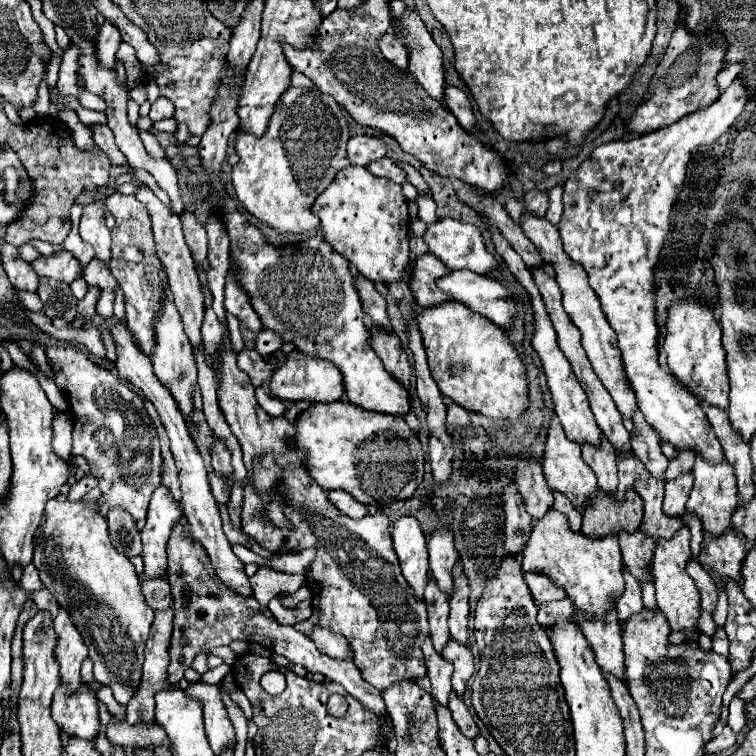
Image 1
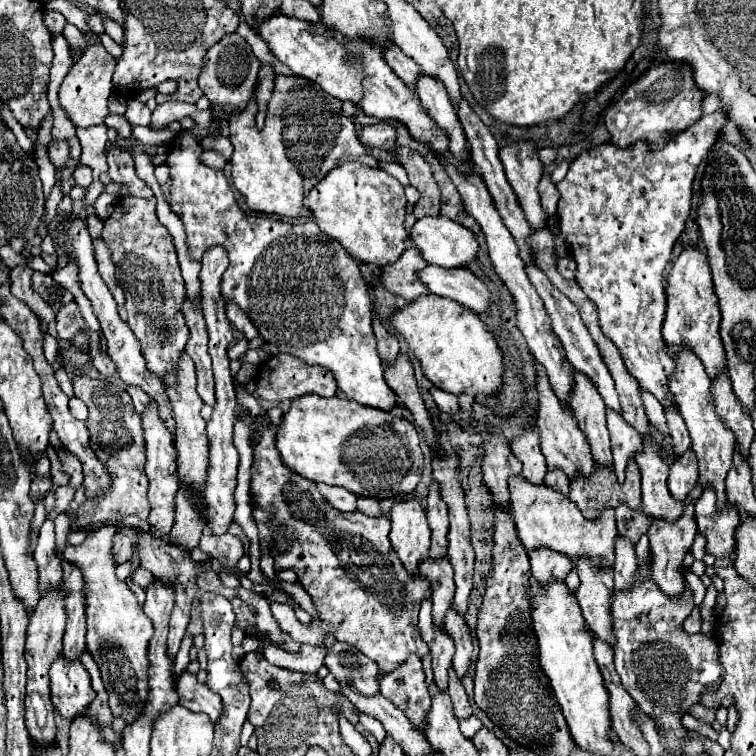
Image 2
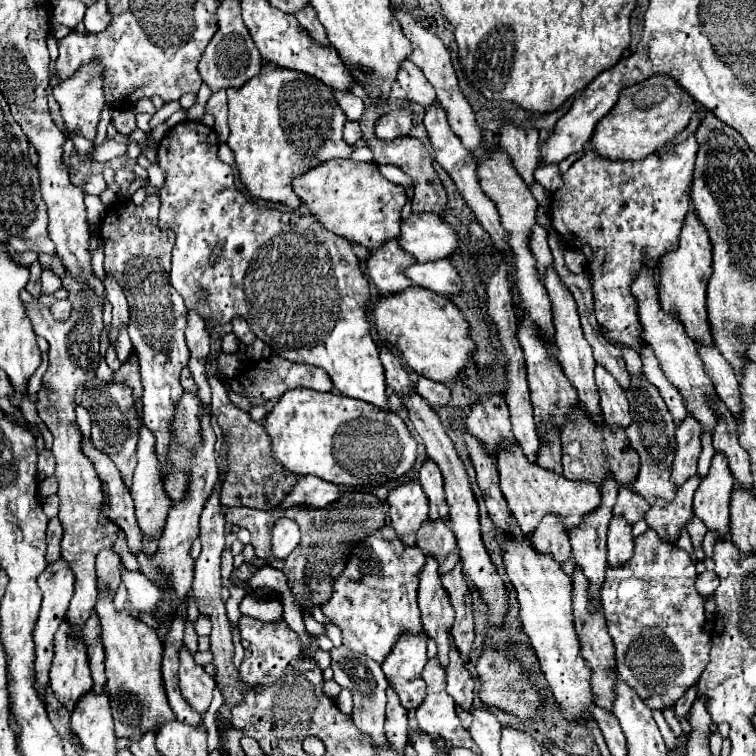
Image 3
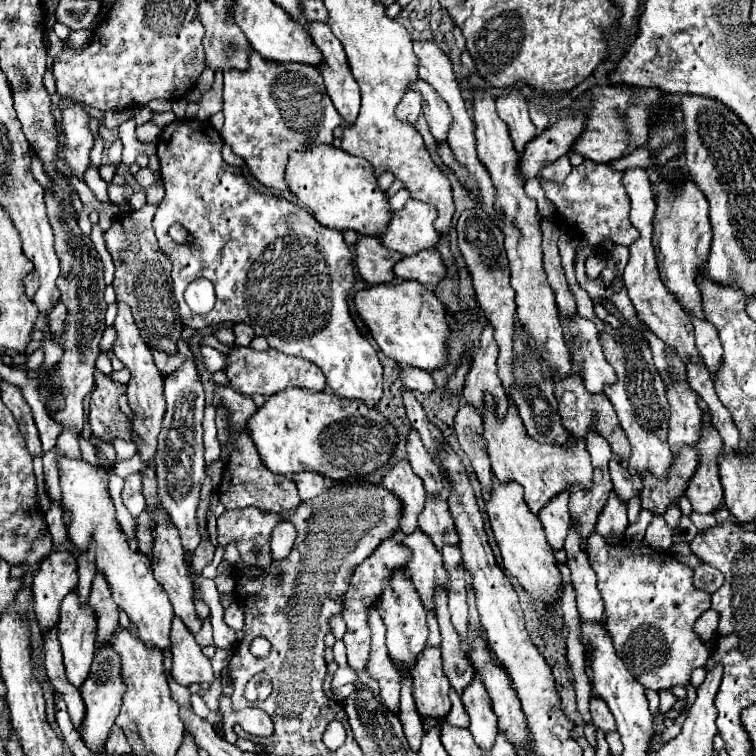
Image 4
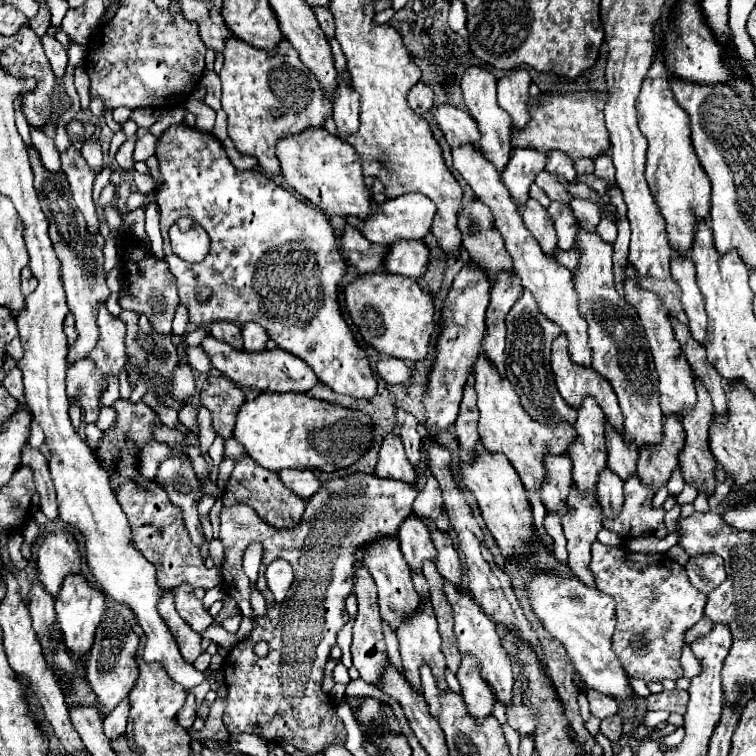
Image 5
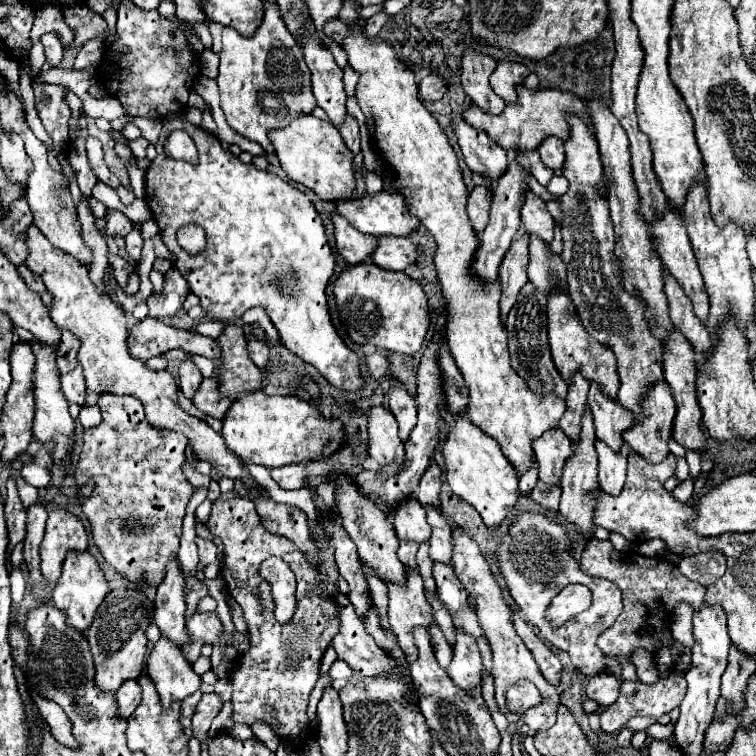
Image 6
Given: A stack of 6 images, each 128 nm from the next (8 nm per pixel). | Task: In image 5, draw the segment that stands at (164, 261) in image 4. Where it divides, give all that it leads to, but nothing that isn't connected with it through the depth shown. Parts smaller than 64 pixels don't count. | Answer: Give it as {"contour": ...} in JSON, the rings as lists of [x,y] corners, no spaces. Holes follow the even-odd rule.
{"contour":[[[132,238],[124,240],[124,258],[126,258],[124,274],[130,280],[130,288],[126,292],[120,292],[120,306],[146,314],[156,332],[170,334],[174,312],[176,306],[180,304],[180,298],[176,296],[176,278],[172,276],[172,272],[168,272],[168,264],[158,260],[152,252],[142,252],[140,242]]]}

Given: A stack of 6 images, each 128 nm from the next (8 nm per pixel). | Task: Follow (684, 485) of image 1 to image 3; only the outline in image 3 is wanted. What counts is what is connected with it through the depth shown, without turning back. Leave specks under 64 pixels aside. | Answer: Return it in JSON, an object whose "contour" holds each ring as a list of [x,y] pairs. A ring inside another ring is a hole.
{"contour":[[[686,416],[676,428],[676,454],[672,464],[672,482],[676,486],[684,484],[692,474],[696,474],[696,460],[700,456],[700,424]]]}

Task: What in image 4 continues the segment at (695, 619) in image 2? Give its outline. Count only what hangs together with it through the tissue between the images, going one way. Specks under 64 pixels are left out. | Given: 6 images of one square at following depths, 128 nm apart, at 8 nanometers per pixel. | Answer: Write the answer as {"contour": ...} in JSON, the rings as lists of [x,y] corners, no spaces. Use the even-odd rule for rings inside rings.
{"contour":[[[702,562],[694,568],[694,586],[700,590],[718,590],[724,582],[724,574],[720,570],[714,570],[710,564]]]}

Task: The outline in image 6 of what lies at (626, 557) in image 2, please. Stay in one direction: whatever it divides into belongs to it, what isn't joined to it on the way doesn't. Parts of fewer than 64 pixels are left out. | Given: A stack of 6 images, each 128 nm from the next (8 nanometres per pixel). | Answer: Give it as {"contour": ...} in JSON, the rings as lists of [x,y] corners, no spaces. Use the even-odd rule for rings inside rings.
{"contour":[[[602,440],[594,442],[598,452],[598,482],[600,488],[612,496],[616,496],[626,480],[626,462],[628,462],[628,444],[620,448],[620,452],[612,452]]]}

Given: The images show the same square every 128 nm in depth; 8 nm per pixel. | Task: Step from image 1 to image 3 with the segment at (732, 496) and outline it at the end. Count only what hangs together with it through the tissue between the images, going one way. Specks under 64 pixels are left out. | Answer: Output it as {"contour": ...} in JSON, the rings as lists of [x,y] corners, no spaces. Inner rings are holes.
{"contour":[[[642,266],[642,270],[638,272],[636,280],[630,286],[632,296],[636,298],[636,304],[638,304],[642,336],[654,348],[654,354],[660,360],[660,366],[662,366],[666,378],[680,390],[688,412],[700,420],[702,432],[704,430],[712,432],[712,428],[716,424],[716,416],[714,416],[714,410],[708,406],[708,398],[714,396],[714,386],[704,372],[704,366],[702,366],[702,360],[696,352],[694,340],[688,340],[688,334],[684,332],[684,324],[680,324],[680,320],[676,320],[676,316],[672,316],[670,312],[664,312],[660,308],[654,276],[656,276],[656,272],[650,266]]]}

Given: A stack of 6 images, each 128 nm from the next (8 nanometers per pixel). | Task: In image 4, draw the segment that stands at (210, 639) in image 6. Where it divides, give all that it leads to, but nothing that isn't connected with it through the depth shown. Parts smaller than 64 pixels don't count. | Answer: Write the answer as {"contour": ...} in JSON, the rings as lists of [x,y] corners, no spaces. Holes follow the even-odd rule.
{"contour":[[[160,508],[160,512],[156,514],[154,554],[156,554],[156,564],[152,562],[154,576],[156,576],[156,580],[162,584],[162,588],[168,592],[170,604],[172,604],[172,608],[174,608],[174,614],[182,618],[182,622],[190,628],[192,634],[198,634],[198,630],[202,628],[202,620],[198,618],[196,608],[194,608],[194,600],[192,600],[194,584],[192,584],[192,580],[190,580],[186,562],[184,562],[184,548],[182,548],[182,544],[180,544],[180,536],[178,536],[176,526],[172,524],[172,520],[170,520],[170,516],[168,516],[168,512],[166,512],[164,508]]]}

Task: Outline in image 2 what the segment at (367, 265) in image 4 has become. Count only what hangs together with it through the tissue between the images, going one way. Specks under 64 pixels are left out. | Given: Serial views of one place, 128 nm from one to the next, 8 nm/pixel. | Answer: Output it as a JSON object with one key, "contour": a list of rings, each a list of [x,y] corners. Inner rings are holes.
{"contour":[[[410,246],[404,250],[400,260],[380,268],[380,282],[388,292],[404,298],[406,302],[412,302],[428,292],[428,288],[416,278],[416,272],[422,270],[424,266],[426,262],[420,256],[420,252],[414,246]]]}

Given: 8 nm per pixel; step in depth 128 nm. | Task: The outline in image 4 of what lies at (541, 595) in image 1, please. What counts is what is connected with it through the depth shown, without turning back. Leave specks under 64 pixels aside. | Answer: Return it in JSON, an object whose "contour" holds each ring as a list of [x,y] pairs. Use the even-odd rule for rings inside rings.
{"contour":[[[560,492],[560,496],[554,496],[540,512],[538,518],[544,526],[546,540],[554,550],[560,550],[564,546],[566,532],[570,528],[570,512],[568,512],[568,494]]]}

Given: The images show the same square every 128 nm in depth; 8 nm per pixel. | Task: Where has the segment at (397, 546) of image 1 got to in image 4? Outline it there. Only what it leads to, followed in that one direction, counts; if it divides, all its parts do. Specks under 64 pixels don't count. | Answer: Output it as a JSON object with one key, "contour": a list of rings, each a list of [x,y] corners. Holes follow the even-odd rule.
{"contour":[[[406,458],[398,460],[382,478],[382,486],[394,492],[402,502],[402,526],[400,530],[404,534],[414,532],[418,528],[416,518],[424,508],[426,490],[422,486],[422,480],[412,472],[412,466]]]}

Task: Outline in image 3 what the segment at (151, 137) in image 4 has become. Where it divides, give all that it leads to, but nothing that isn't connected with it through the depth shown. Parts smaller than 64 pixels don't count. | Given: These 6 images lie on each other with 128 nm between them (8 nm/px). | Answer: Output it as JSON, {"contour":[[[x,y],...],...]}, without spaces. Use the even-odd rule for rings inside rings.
{"contour":[[[166,102],[154,116],[152,116],[152,120],[150,120],[150,128],[156,128],[159,124],[162,124],[164,120],[168,120],[174,112],[178,112],[182,106],[180,106],[180,102]],[[115,110],[111,122],[119,133],[127,136],[136,128],[135,116],[130,110]]]}

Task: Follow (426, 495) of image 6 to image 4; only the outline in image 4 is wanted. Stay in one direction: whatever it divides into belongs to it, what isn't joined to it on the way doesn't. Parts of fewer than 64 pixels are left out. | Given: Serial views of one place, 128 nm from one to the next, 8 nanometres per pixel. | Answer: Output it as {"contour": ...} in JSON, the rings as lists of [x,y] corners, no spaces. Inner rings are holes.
{"contour":[[[426,496],[426,506],[418,516],[418,528],[430,536],[434,546],[442,550],[446,544],[458,544],[458,532],[442,496]]]}

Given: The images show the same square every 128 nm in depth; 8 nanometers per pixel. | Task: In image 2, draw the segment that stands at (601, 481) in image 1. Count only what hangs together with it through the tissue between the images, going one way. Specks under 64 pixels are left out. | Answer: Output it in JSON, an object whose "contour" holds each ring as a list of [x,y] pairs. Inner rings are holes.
{"contour":[[[574,370],[574,386],[572,386],[572,396],[570,396],[570,406],[576,412],[578,424],[582,432],[586,434],[592,456],[596,464],[610,466],[612,464],[612,452],[610,452],[610,436],[606,430],[606,406],[596,392],[596,384],[584,376],[584,372]]]}

